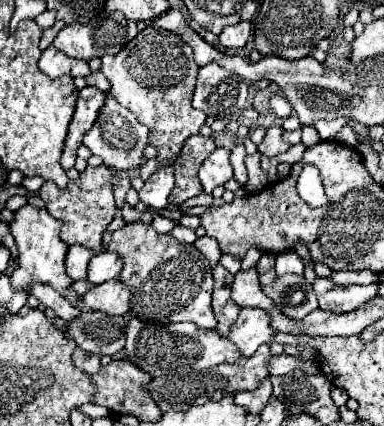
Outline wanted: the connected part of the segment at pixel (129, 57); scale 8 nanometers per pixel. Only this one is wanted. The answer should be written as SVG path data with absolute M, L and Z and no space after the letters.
M147 25L137 37L133 47L123 47L119 55L103 57L101 71L111 83L111 95L127 107L143 125L149 127L149 143L159 149L157 159L161 161L161 169L155 171L145 181L139 199L155 209L167 209L169 194L173 189L173 159L179 155L183 143L191 135L199 135L201 125L205 123L207 115L203 111L193 109L191 97L195 89L195 77L199 65L193 61L191 47L177 35L167 29L157 29Z

